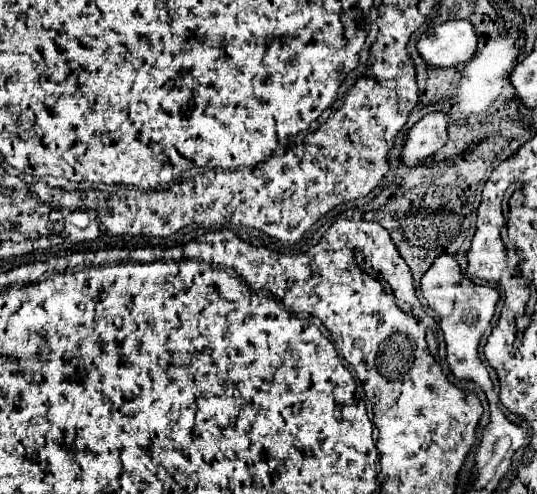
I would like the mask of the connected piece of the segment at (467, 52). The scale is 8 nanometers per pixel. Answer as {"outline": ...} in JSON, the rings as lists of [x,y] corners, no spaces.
{"outline":[[[450,20],[428,28],[418,40],[422,58],[432,66],[458,66],[470,60],[476,52],[478,34],[468,20]]]}

